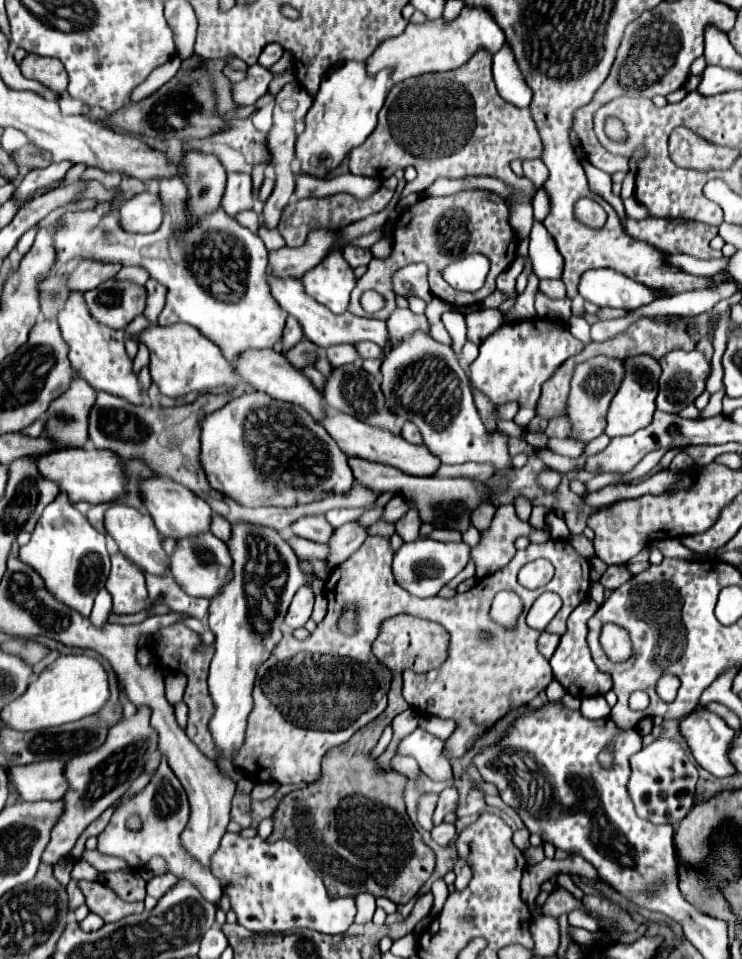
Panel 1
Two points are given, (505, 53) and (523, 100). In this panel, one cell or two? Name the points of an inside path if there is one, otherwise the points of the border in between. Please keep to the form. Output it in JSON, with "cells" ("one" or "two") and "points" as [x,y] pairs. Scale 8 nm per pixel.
{"cells":"one","points":[[508,77]]}

